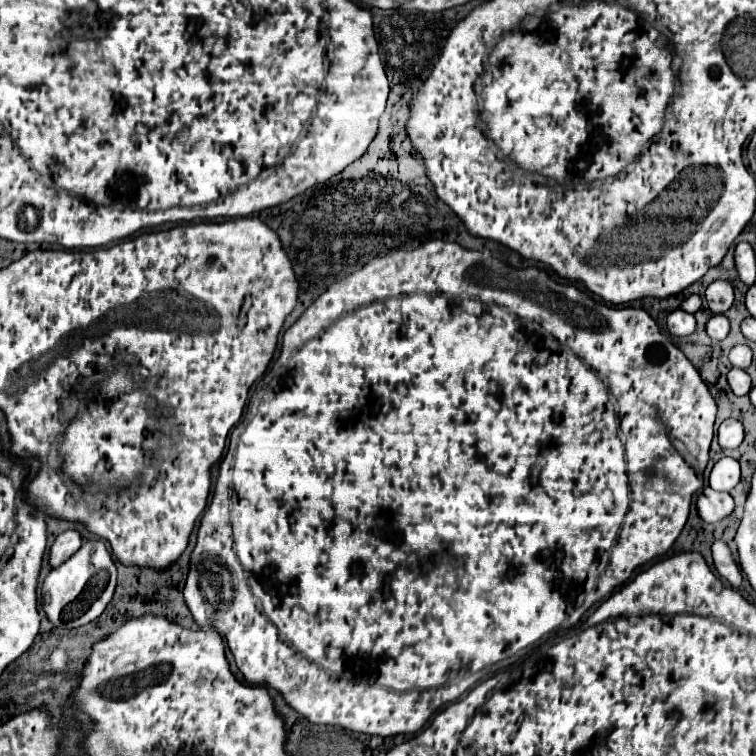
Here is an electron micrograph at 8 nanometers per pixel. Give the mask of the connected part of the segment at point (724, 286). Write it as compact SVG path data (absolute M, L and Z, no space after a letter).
M714 281L706 287L706 301L712 313L726 313L734 303L734 287L728 281Z

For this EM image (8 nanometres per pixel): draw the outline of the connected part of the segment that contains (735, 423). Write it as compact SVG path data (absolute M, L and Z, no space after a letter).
M726 419L718 429L718 441L722 449L736 449L744 439L744 427L738 419Z

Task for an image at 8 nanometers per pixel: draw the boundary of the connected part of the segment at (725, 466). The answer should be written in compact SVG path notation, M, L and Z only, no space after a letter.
M722 457L712 473L710 473L710 487L714 491L732 491L740 483L740 465L732 457Z

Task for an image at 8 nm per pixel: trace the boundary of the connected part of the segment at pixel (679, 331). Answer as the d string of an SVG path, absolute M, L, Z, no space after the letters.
M676 309L668 315L668 331L676 337L684 337L684 335L692 335L696 329L696 321L694 321L694 315L682 311L682 309Z

